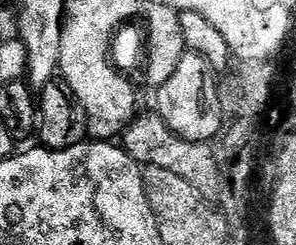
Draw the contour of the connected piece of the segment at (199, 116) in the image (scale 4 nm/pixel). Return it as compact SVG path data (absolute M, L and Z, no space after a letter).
M187 52L176 64L172 77L157 87L158 107L156 113L164 124L186 141L212 143L224 129L224 117L218 86L211 77L209 62L202 54Z

